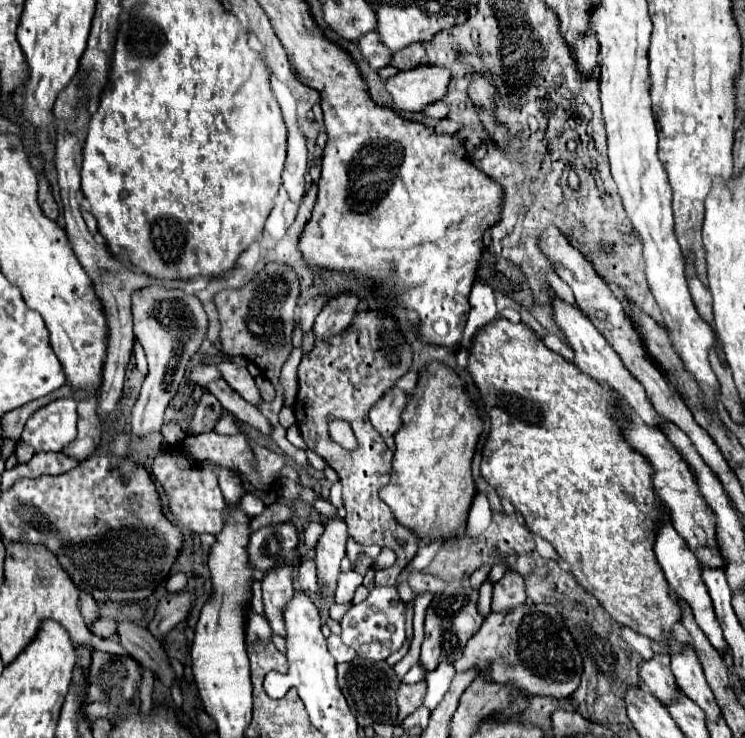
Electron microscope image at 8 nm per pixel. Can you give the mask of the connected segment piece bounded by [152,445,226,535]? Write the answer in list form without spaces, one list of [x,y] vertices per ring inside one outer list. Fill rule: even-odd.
[[[166,445],[164,449],[160,449],[156,453],[152,471],[154,471],[154,479],[156,485],[164,489],[164,493],[168,495],[168,503],[170,503],[170,511],[172,515],[178,519],[178,523],[194,533],[220,533],[224,527],[224,519],[222,519],[222,511],[226,507],[222,491],[218,489],[218,481],[216,475],[212,471],[204,471],[198,465],[194,465],[188,471],[182,471],[176,467],[172,453],[174,451],[184,451],[182,445]]]

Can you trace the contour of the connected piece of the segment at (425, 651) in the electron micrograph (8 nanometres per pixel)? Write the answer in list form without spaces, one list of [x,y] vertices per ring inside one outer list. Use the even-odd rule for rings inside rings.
[[[454,587],[440,595],[436,595],[426,611],[426,627],[424,627],[424,643],[422,643],[422,655],[420,661],[428,671],[436,669],[438,663],[454,663],[468,639],[478,631],[484,617],[478,613],[478,589],[472,587]]]

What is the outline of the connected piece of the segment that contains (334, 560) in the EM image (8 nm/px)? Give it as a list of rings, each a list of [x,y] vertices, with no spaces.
[[[338,517],[324,521],[324,533],[316,543],[316,567],[322,583],[322,599],[326,605],[334,603],[336,579],[340,573],[340,561],[346,555],[346,523]]]

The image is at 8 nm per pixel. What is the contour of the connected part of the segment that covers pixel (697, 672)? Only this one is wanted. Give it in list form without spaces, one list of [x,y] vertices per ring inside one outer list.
[[[688,645],[682,647],[680,653],[672,653],[672,673],[676,677],[676,683],[680,691],[690,697],[704,713],[708,721],[720,719],[720,707],[714,699],[712,689],[706,683],[702,665],[696,657],[696,651]]]

